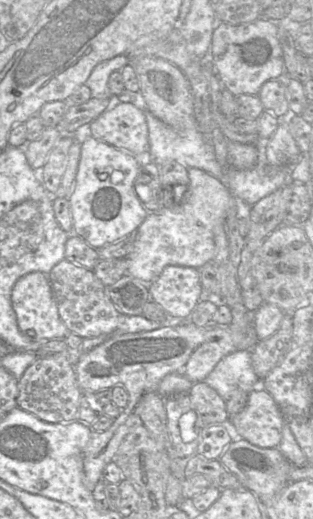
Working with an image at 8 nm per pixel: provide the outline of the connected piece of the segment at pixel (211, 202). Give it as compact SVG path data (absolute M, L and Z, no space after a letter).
M188 168L189 186L184 198L177 199L178 206L149 212L135 232L134 247L127 256L129 275L143 283L151 283L169 265L200 268L213 262L215 242L213 228L224 223L228 209L234 205L235 196L230 189L211 174Z

